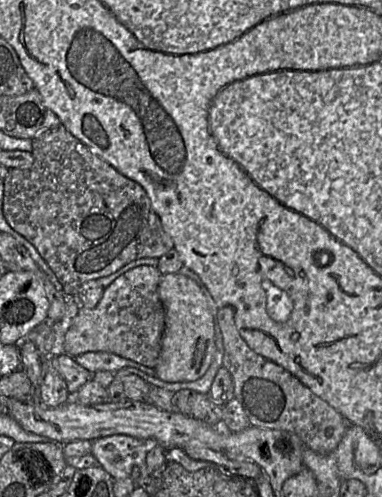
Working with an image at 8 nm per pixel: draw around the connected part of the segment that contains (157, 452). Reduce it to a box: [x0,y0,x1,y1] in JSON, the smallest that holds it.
[91,434,166,481]

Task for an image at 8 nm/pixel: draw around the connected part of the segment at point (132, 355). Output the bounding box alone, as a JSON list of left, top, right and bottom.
[64,265,165,368]

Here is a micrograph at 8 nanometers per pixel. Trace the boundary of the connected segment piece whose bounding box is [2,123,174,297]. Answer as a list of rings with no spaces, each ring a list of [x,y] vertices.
[[[61,123],[38,133],[31,139],[31,145],[33,164],[27,168],[9,169],[3,180],[3,215],[11,228],[23,236],[38,250],[41,257],[53,271],[57,280],[61,284],[62,291],[66,297],[76,295],[80,286],[85,282],[109,276],[128,263],[140,258],[159,259],[174,248],[172,239],[165,232],[160,218],[153,210],[150,199],[142,186],[122,175],[108,162],[95,155],[86,145],[68,132]]]

